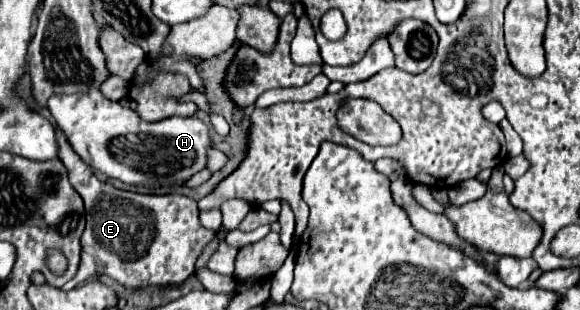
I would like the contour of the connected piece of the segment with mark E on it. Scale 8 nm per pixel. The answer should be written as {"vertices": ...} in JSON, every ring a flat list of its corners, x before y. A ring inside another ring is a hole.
{"vertices":[[58,131,58,157,66,165,70,183,84,199,86,229,82,235,82,261,74,287,90,277,108,275,124,287,160,285,160,281,186,281,204,247,216,237,198,219,198,205,186,195,140,195,100,181,74,153,64,133]]}

